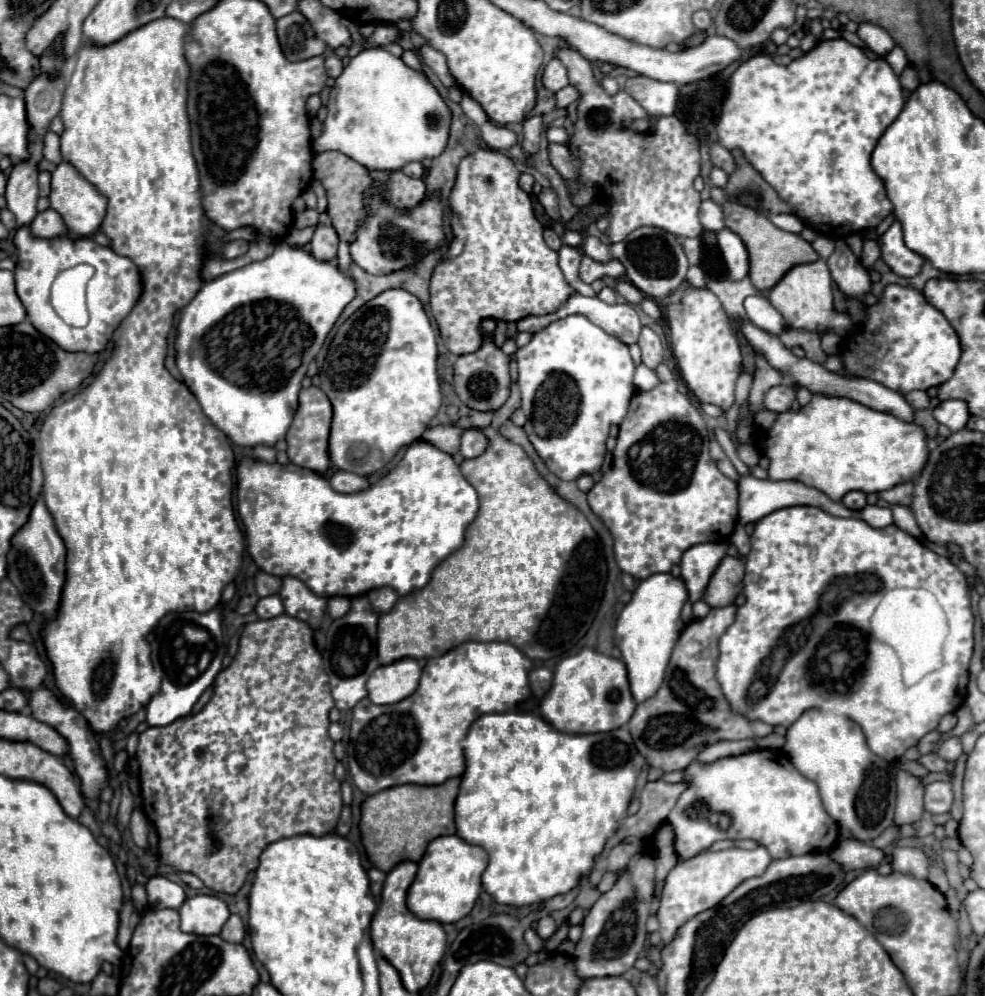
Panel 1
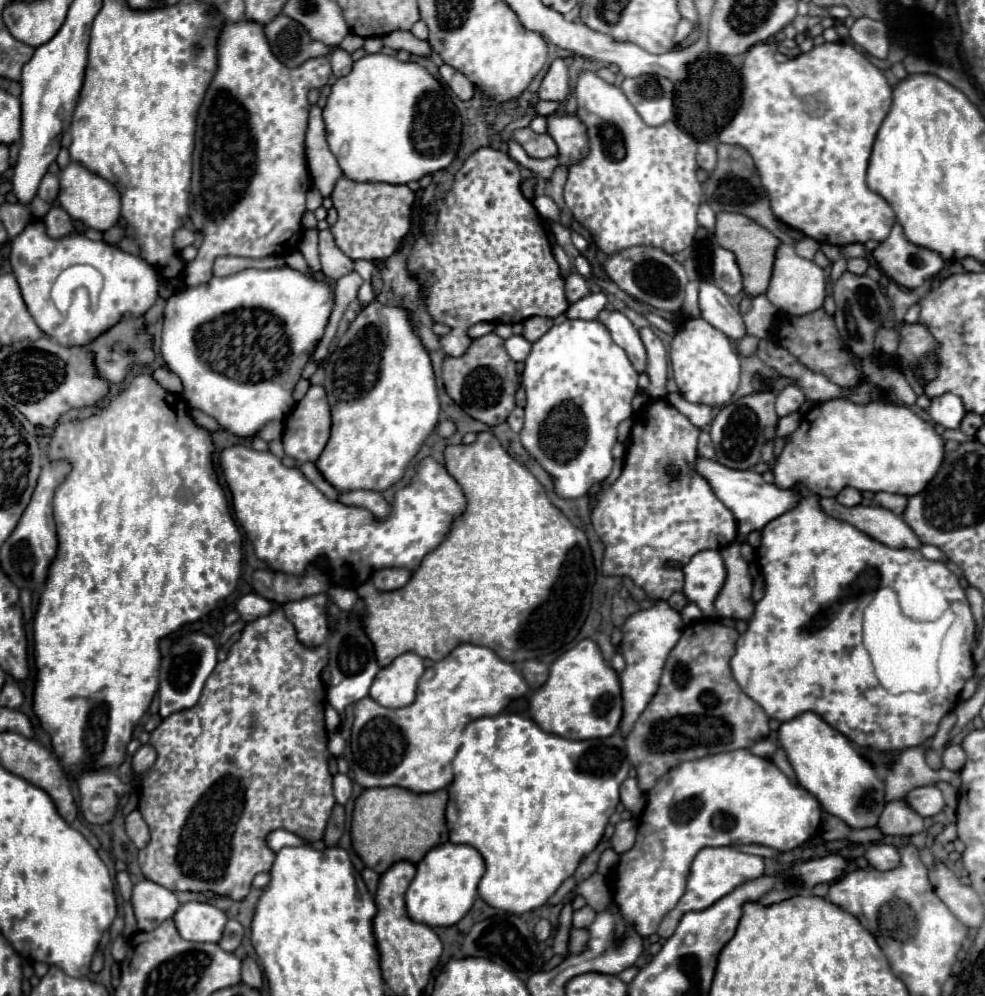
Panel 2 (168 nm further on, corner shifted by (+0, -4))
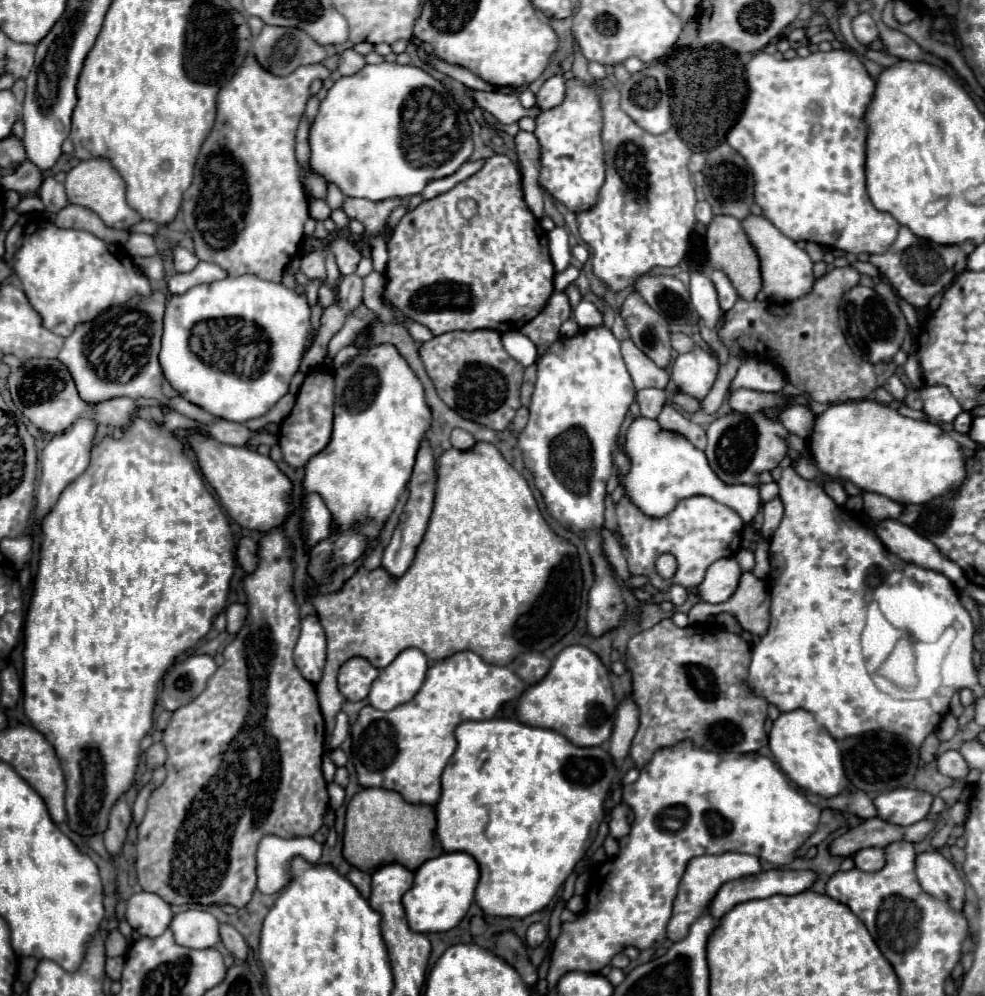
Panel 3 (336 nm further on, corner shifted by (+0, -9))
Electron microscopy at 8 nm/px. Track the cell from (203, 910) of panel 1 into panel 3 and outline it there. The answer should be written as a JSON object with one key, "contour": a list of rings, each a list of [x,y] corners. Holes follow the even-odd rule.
{"contour":[[[184,910],[170,922],[174,940],[186,948],[212,948],[220,942],[220,922],[204,910]]]}

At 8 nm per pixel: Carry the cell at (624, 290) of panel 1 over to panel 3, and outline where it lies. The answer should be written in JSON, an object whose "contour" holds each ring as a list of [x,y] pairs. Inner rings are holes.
{"contour":[[[670,334],[670,344],[680,354],[694,348],[694,340],[690,336],[686,336],[686,334]]]}

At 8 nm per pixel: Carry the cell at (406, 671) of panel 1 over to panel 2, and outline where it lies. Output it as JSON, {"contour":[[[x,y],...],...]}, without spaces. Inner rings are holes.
{"contour":[[[416,653],[396,657],[388,667],[378,671],[370,687],[370,697],[382,707],[406,707],[416,697],[418,679],[424,673],[424,659]]]}

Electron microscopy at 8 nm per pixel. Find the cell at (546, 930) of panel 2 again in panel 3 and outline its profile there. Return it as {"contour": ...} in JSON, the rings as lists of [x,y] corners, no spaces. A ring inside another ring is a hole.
{"contour":[[[542,922],[532,924],[532,926],[528,928],[528,932],[526,932],[526,944],[528,944],[530,948],[536,948],[536,946],[544,944],[546,938],[548,938],[548,928],[546,928]]]}

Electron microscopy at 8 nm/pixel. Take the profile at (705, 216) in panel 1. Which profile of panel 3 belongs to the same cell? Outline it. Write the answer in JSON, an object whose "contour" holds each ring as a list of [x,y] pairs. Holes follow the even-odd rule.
{"contour":[[[698,202],[698,204],[696,204],[696,220],[698,220],[700,224],[708,226],[708,224],[712,222],[712,218],[714,218],[714,214],[712,214],[712,210],[710,210],[710,204],[708,204],[708,202]]]}

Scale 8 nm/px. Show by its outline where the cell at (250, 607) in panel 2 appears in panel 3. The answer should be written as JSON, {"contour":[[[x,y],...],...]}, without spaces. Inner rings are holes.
{"contour":[[[230,604],[228,610],[226,610],[226,616],[228,616],[228,634],[238,634],[238,630],[244,626],[246,622],[246,616],[248,616],[248,608],[244,604]]]}

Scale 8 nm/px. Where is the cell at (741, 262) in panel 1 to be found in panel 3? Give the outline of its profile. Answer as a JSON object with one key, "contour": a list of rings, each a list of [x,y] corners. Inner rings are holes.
{"contour":[[[712,270],[710,272],[710,280],[714,282],[716,290],[718,290],[718,300],[720,300],[720,306],[722,310],[730,310],[734,306],[734,302],[738,300],[738,294],[732,286],[732,282],[728,280],[728,276],[722,272],[722,270]]]}

